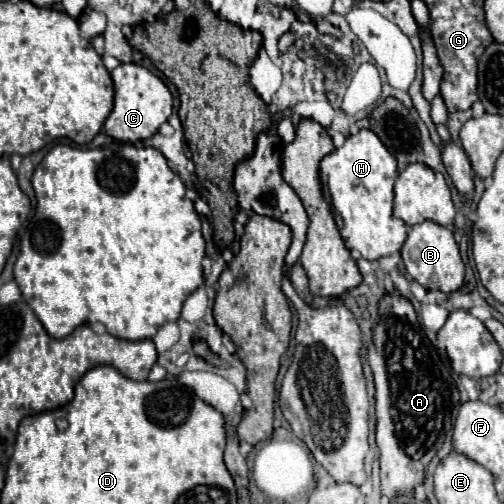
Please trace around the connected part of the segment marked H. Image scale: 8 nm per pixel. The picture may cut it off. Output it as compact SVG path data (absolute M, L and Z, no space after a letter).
M360 130L358 134L348 136L344 146L322 158L320 174L328 180L336 224L340 226L346 248L360 252L366 260L380 260L382 256L398 254L408 236L408 226L392 216L398 168L396 158L386 150L380 138L372 130Z

